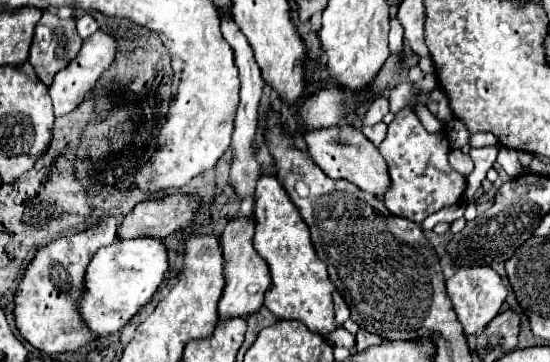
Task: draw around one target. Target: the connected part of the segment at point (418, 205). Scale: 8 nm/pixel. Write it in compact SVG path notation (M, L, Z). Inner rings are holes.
M406 106L396 114L388 126L386 140L378 146L390 174L390 188L382 196L382 202L390 212L420 224L440 208L460 202L466 190L466 178L454 170L446 170L446 146L448 136L444 132L428 134L414 112L414 106Z

